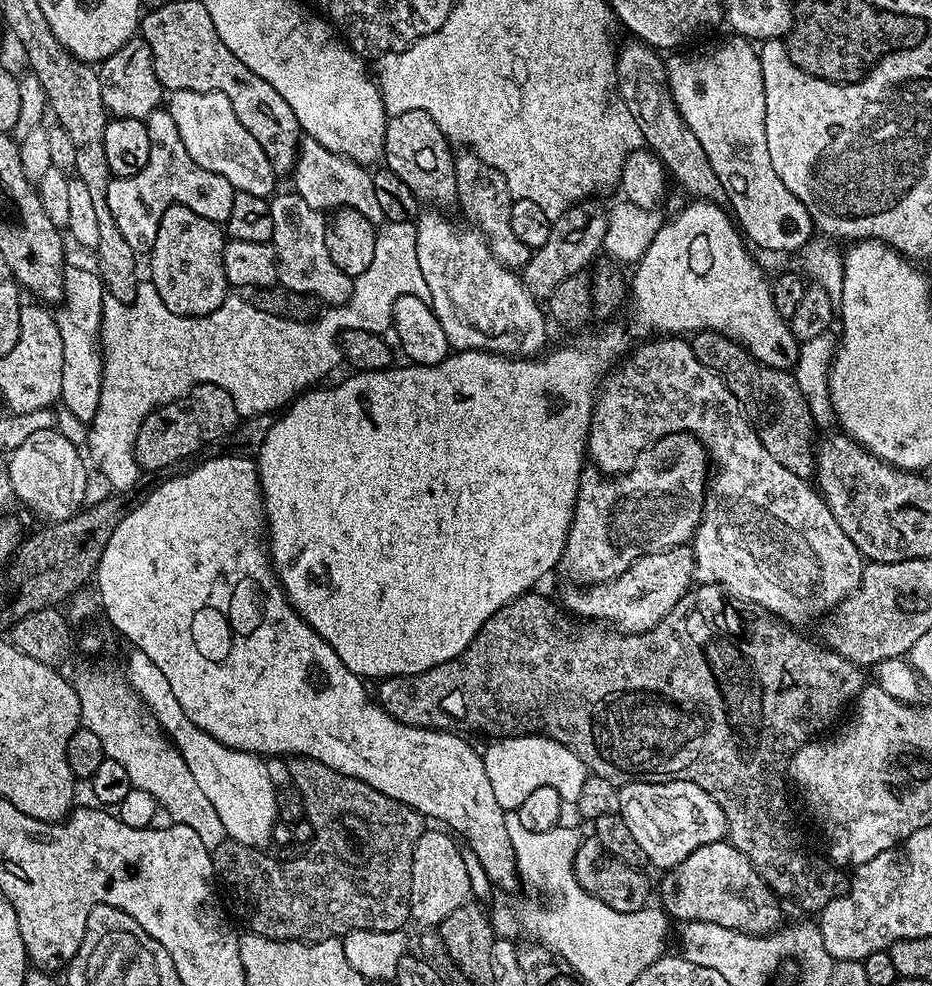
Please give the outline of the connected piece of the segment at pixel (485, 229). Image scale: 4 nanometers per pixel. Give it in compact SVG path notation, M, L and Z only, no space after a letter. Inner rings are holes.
M464 150L461 153L456 156L456 199L461 205L464 203L465 210L472 215L471 223L483 232L494 258L498 258L505 268L519 269L531 258L533 249L528 248L526 242L521 242L510 226L514 197L506 178L494 166L482 162L475 152Z

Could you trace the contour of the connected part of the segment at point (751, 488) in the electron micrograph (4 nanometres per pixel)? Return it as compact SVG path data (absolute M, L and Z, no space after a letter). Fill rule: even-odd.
M656 338L651 342L641 344L644 344L641 348L633 347L631 349L630 355L623 361L625 364L621 368L614 369L615 367L613 367L607 373L606 379L599 389L596 397L596 408L592 411L592 428L588 431L587 455L590 457L591 463L607 477L618 476L629 472L635 466L638 456L651 448L652 445L657 444L661 436L691 434L698 438L700 443L704 445L709 457L715 463L716 460L720 463L720 473L716 476L716 484L720 488L709 487L707 489L706 503L702 508L700 525L696 528L696 534L690 541L692 557L696 560L695 579L700 584L718 584L731 595L747 600L749 604L755 604L758 608L764 608L784 622L812 620L815 616L821 615L820 617L823 617L835 610L860 584L866 560L865 557L860 555L860 551L854 546L854 542L850 542L850 538L846 538L846 534L842 534L842 526L838 526L838 522L834 522L834 514L830 514L830 506L826 506L824 497L809 481L798 478L798 474L790 474L790 470L786 470L786 466L782 466L782 462L777 462L771 456L770 450L766 450L766 446L762 446L755 428L752 427L752 421L742 411L742 406L734 398L734 394L724 385L724 381L716 373L710 371L706 366L702 366L702 362L698 362L692 345L687 339Z

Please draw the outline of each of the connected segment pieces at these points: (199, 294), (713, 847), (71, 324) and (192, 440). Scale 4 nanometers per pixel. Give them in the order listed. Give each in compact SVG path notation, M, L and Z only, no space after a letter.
M172 204L164 211L162 218L156 223L156 237L150 253L152 259L152 276L150 282L167 308L179 316L208 316L224 299L230 295L230 285L224 269L224 245L226 232L221 225L210 218L202 218L202 214L194 214L181 204Z
M727 839L698 846L694 854L690 854L685 860L676 864L675 871L678 874L680 888L680 896L676 900L678 904L676 914L679 921L714 922L735 932L744 932L747 936L767 936L781 927L781 901L769 888L768 883L760 877L756 867L748 861L746 854L742 854L742 850L735 848Z
M72 265L65 267L63 299L54 312L63 346L60 400L63 407L87 424L91 423L97 413L98 400L101 397L103 353L99 348L99 333L105 299L106 289L98 272Z
M196 384L176 400L169 400L152 409L136 435L136 460L146 472L160 472L187 456L192 456L203 444L231 437L236 431L238 417L234 398L222 386Z

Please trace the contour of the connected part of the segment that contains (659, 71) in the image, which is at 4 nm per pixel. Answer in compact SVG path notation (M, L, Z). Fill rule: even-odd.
M632 40L619 51L617 57L617 89L620 97L634 114L638 125L642 128L644 144L655 152L673 181L684 184L689 197L697 200L720 202L726 193L718 174L714 174L714 166L696 164L696 156L702 153L702 142L694 138L694 130L686 126L686 122L672 96L668 86L668 70L665 59L643 41ZM656 119L656 121L652 121ZM704 172L704 176L703 176Z

